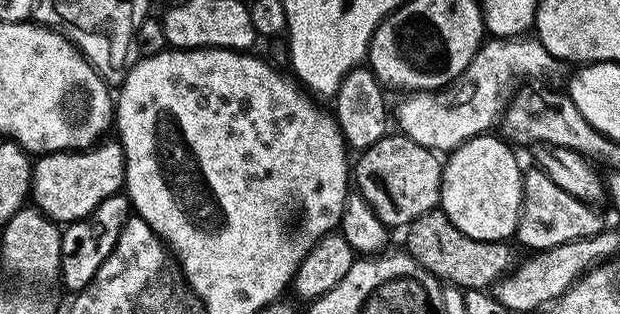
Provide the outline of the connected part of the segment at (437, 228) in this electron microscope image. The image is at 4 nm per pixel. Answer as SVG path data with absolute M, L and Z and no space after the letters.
M440 209L427 213L419 217L419 221L409 224L407 234L409 234L408 255L435 278L448 281L466 293L489 291L515 267L513 251L509 248L508 242L475 241L464 235Z

